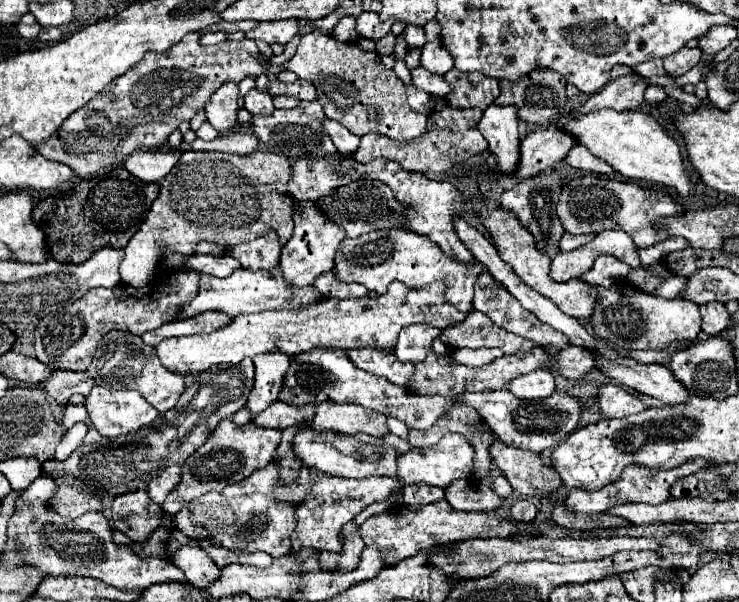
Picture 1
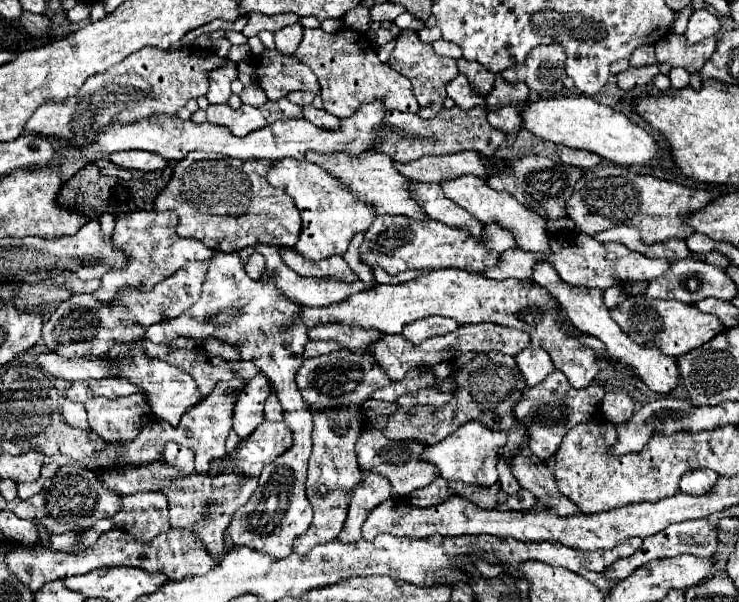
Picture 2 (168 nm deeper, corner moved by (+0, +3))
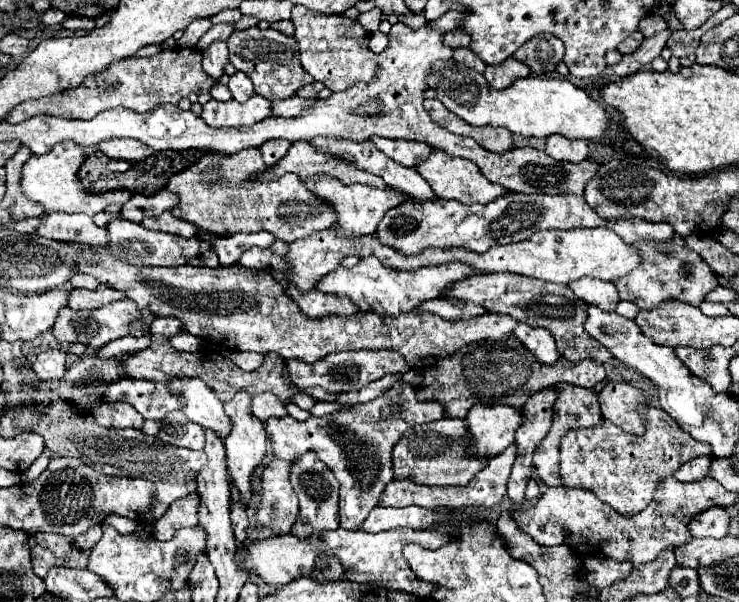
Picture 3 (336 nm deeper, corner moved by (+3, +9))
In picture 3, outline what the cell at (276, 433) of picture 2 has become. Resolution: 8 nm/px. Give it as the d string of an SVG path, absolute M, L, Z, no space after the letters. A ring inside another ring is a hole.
M398 379L378 399L346 407L334 415L310 417L296 421L290 415L280 419L268 419L266 429L272 441L272 451L278 459L298 459L306 451L318 453L318 457L334 471L340 481L340 527L360 529L368 513L376 507L384 487L394 479L392 475L392 447L404 433L420 423L444 419L446 411L442 403L418 401L416 389L410 383Z

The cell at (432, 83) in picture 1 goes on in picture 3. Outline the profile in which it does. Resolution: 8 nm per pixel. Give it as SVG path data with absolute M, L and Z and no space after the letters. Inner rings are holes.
M436 61L432 75L428 77L430 89L436 91L436 99L454 115L470 123L472 127L504 127L522 137L550 137L560 133L568 139L598 139L606 133L608 115L590 99L580 87L566 79L540 79L524 77L514 81L506 89L488 87L482 73L464 67L464 63Z

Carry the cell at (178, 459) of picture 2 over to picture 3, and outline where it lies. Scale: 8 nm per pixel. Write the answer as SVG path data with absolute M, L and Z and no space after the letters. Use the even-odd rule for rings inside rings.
M172 411L162 419L160 439L164 443L172 443L176 447L186 449L204 449L204 427L192 423L182 411Z

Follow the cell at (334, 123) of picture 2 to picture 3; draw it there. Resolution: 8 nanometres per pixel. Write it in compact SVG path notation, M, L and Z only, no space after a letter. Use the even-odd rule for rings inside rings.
M302 97L272 101L272 115L274 117L298 117L304 109L308 109L312 105L314 105L314 99L302 99Z

